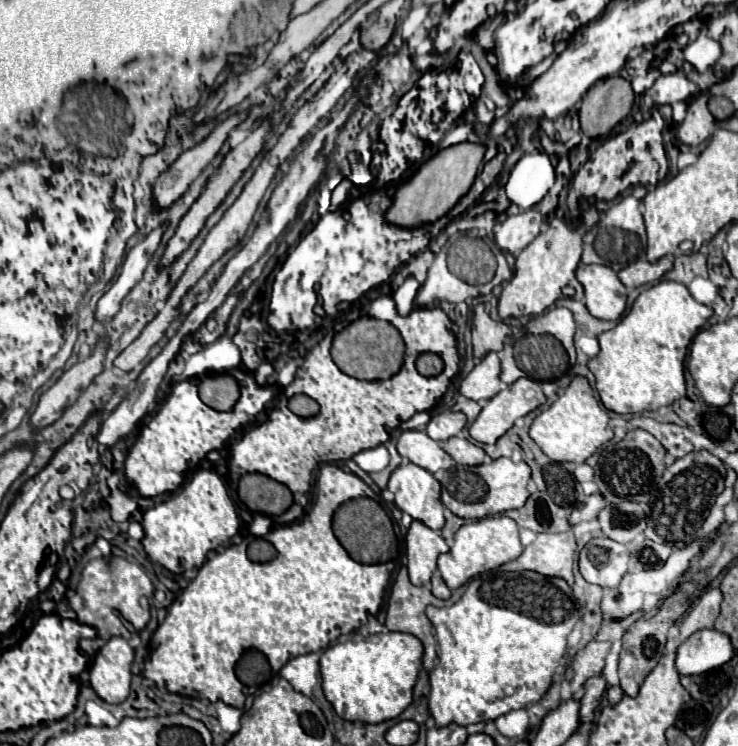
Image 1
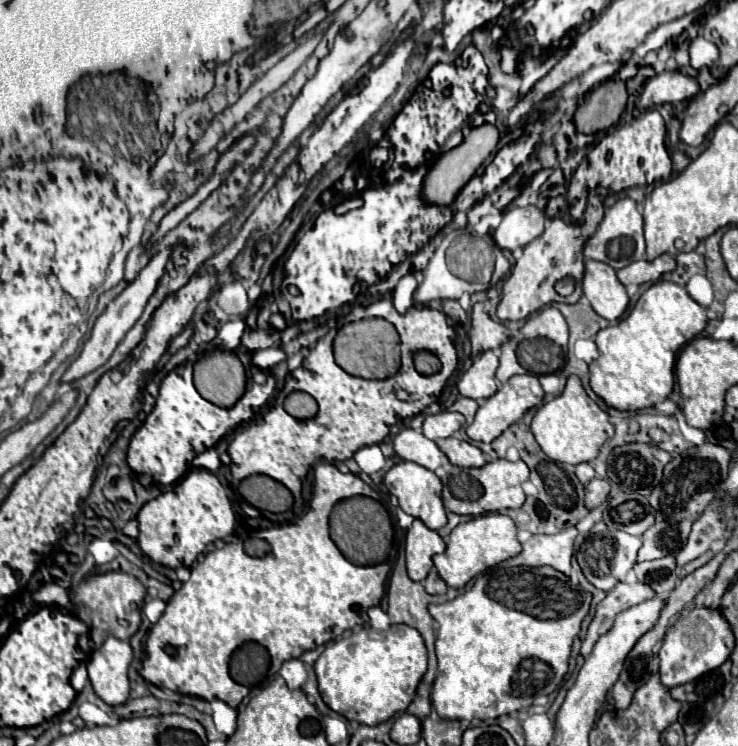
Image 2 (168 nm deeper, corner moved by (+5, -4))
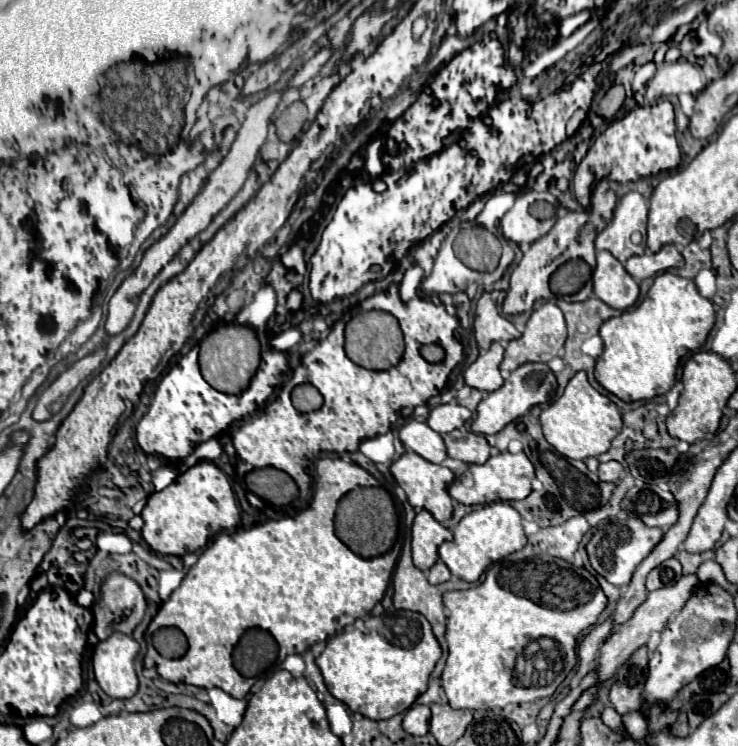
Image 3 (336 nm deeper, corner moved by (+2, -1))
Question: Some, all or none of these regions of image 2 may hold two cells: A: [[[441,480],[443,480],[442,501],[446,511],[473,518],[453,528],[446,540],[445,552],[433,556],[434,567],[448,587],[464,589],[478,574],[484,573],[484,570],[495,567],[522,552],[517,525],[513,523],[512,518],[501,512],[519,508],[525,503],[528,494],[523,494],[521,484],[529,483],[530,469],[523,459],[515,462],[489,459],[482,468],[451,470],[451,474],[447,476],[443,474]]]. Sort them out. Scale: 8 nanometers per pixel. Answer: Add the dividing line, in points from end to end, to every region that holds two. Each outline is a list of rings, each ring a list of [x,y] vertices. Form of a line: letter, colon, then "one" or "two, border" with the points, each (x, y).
A: two, border (500, 512), (485, 512), (473, 517)

